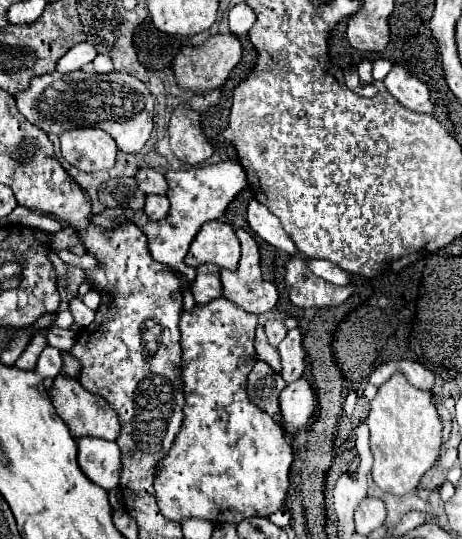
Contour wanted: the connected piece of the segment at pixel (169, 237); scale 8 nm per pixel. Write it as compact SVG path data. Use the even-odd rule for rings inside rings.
M233 159L217 163L217 165L207 165L207 167L193 167L189 171L167 171L165 177L169 181L169 201L171 201L171 211L165 221L157 221L157 223L149 221L143 211L129 213L129 209L127 211L105 209L103 213L99 213L95 217L95 223L103 225L103 227L111 227L117 221L131 219L147 233L151 257L169 265L171 269L175 269L179 273L185 273L193 281L195 271L183 263L183 257L187 255L191 241L195 239L195 235L203 223L207 223L211 219L219 219L225 213L229 203L241 193L241 189L247 187L247 177L245 177L243 167L239 163L235 163Z

